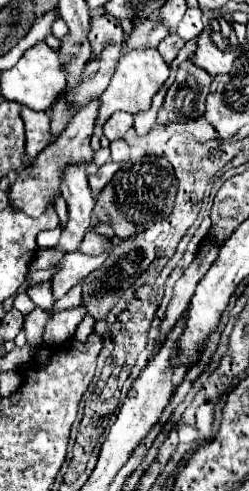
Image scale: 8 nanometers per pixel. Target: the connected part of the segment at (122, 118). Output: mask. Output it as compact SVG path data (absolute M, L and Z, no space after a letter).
M118 111L118 113L114 113L114 115L106 121L106 125L104 125L104 137L106 137L108 141L120 139L120 137L124 137L124 133L126 133L130 127L132 127L132 115Z

